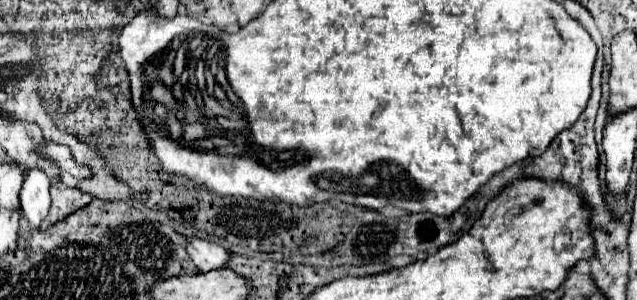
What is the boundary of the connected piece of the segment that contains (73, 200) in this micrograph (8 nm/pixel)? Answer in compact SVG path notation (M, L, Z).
M56 179L52 183L52 191L50 193L52 193L52 207L50 207L48 217L42 223L42 229L46 229L48 225L64 219L66 215L74 213L78 207L84 207L86 203L92 201L90 193L84 193L84 191L80 191L76 187L68 187L60 179Z

